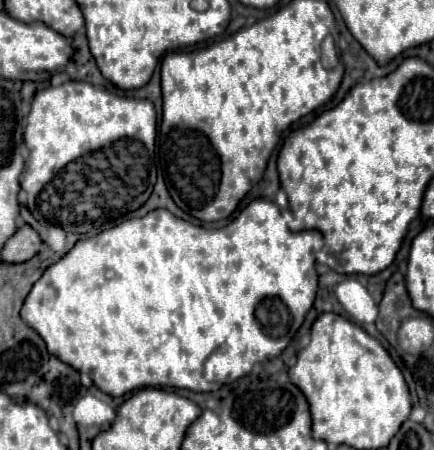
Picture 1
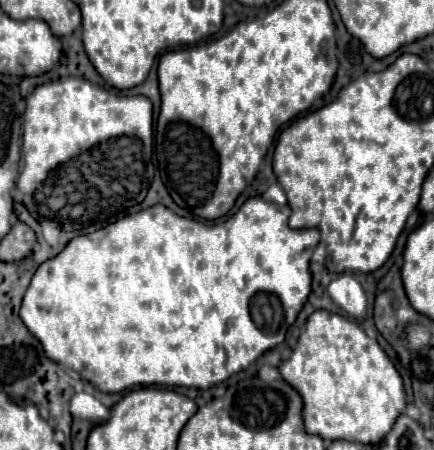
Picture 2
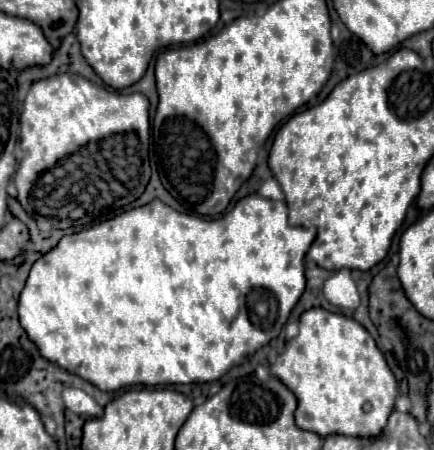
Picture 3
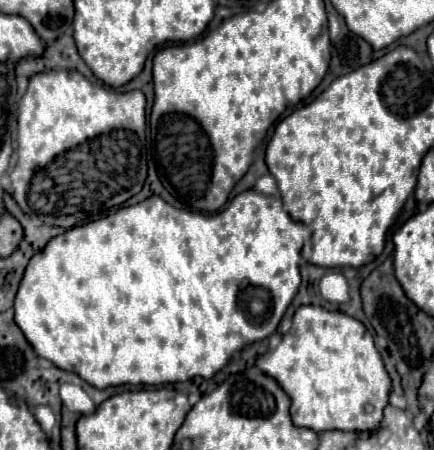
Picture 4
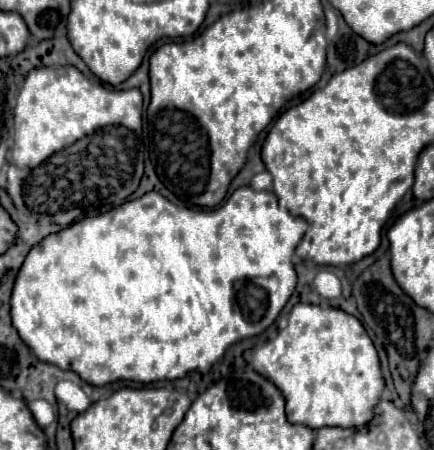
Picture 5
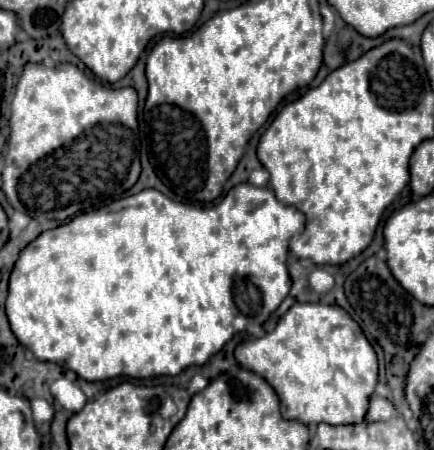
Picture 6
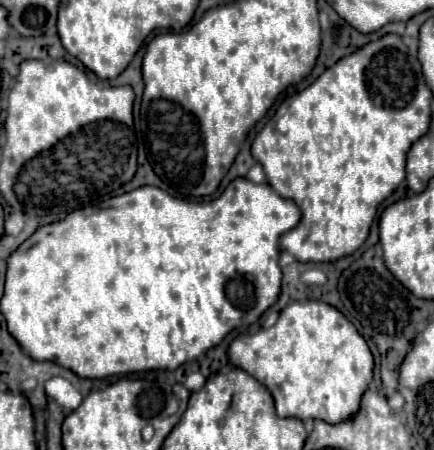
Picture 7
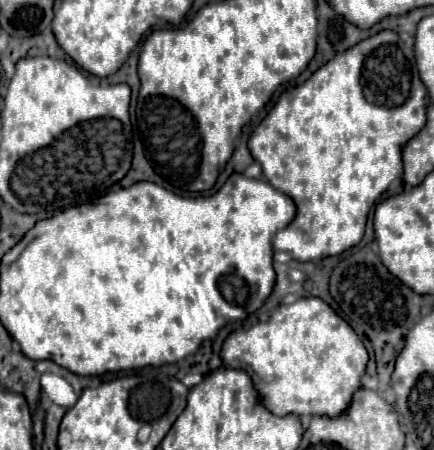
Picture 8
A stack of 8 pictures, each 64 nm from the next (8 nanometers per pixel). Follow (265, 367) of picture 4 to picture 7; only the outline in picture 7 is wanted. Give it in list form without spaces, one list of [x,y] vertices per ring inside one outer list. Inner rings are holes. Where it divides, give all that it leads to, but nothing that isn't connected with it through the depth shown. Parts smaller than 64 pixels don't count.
[[[320,300],[288,304],[272,328],[238,336],[228,356],[234,366],[266,384],[282,418],[312,418],[328,424],[352,420],[374,378],[374,356],[366,340],[338,308]]]

